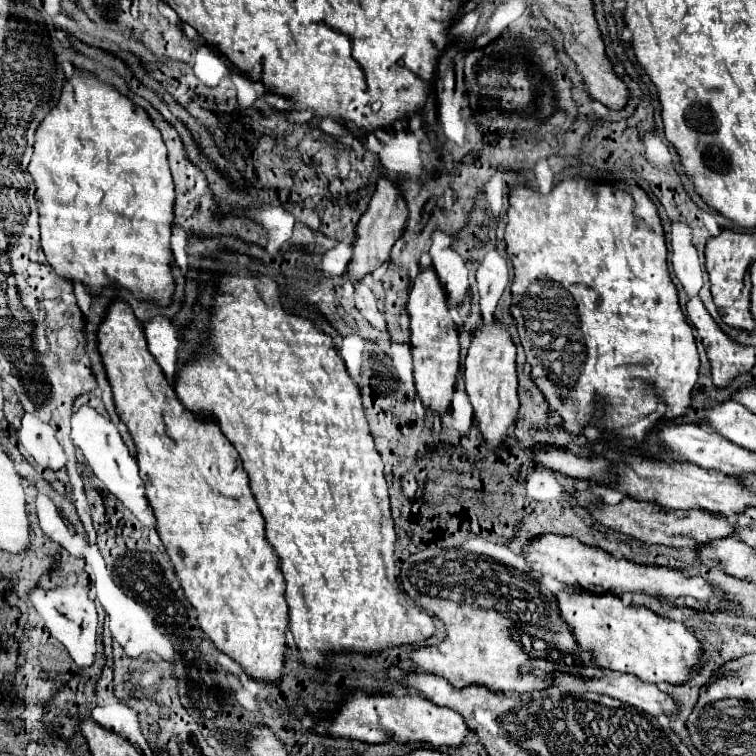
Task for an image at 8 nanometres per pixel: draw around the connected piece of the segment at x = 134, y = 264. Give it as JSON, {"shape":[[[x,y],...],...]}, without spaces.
{"shape":[[[76,69],[74,75],[64,83],[64,89],[60,93],[58,105],[48,111],[48,115],[42,119],[34,133],[34,155],[28,165],[28,171],[36,185],[36,205],[40,213],[40,233],[42,233],[42,249],[46,253],[46,259],[54,267],[54,271],[60,277],[66,277],[70,281],[82,281],[92,293],[98,293],[104,285],[120,285],[132,291],[138,299],[154,299],[160,305],[168,305],[170,297],[174,293],[174,279],[170,273],[172,255],[170,255],[170,231],[174,223],[174,185],[168,169],[166,159],[166,145],[162,141],[162,133],[154,127],[150,115],[134,105],[126,95],[122,95],[116,87],[104,83],[90,71]]]}

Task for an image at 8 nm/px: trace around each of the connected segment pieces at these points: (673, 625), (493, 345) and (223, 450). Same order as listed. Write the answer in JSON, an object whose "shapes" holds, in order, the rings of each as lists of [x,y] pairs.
{"shapes":[[[[558,591],[556,593],[556,601],[558,601],[558,609],[560,609],[560,617],[566,621],[566,625],[570,625],[570,631],[574,633],[578,647],[586,649],[588,653],[594,653],[594,663],[598,667],[606,667],[610,671],[620,671],[620,673],[632,673],[636,677],[640,677],[642,681],[648,683],[682,683],[686,681],[688,673],[696,667],[702,665],[702,645],[698,643],[698,639],[678,621],[670,621],[658,613],[654,613],[652,609],[646,607],[626,607],[618,595],[592,595],[586,591]]],[[[494,319],[490,323],[482,323],[472,331],[464,369],[466,369],[464,373],[466,391],[474,407],[474,417],[478,419],[478,425],[488,443],[488,449],[496,451],[496,447],[508,437],[508,427],[516,421],[516,413],[518,413],[516,345],[504,323]]],[[[114,299],[108,305],[106,315],[98,325],[96,339],[114,393],[116,411],[136,445],[140,477],[146,485],[146,497],[156,517],[160,541],[176,569],[188,601],[198,611],[200,629],[220,651],[238,661],[246,675],[278,683],[284,665],[288,629],[284,577],[278,567],[278,557],[264,537],[264,519],[258,513],[258,505],[250,493],[248,477],[238,461],[236,449],[228,445],[218,423],[210,415],[190,413],[190,409],[186,409],[176,397],[160,365],[148,351],[144,331],[126,301]]]]}

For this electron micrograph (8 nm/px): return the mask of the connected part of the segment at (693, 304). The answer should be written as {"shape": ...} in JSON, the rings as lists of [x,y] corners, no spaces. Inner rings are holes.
{"shape":[[[690,297],[686,311],[690,323],[696,327],[698,337],[708,351],[708,359],[712,363],[712,379],[716,387],[728,385],[728,381],[732,381],[738,373],[750,371],[754,367],[754,347],[742,345],[726,335],[710,317],[700,297]]]}

